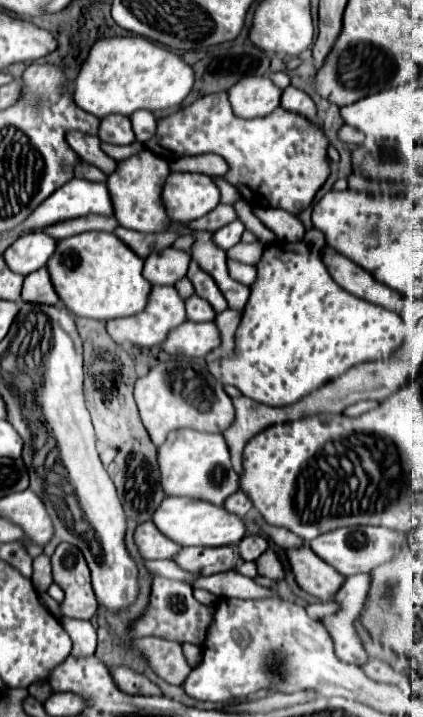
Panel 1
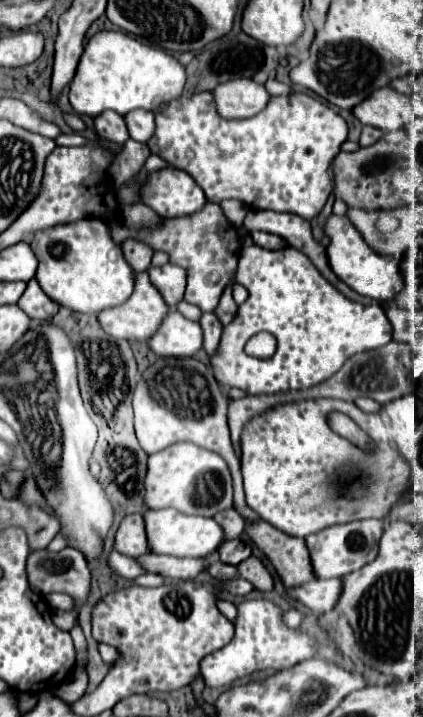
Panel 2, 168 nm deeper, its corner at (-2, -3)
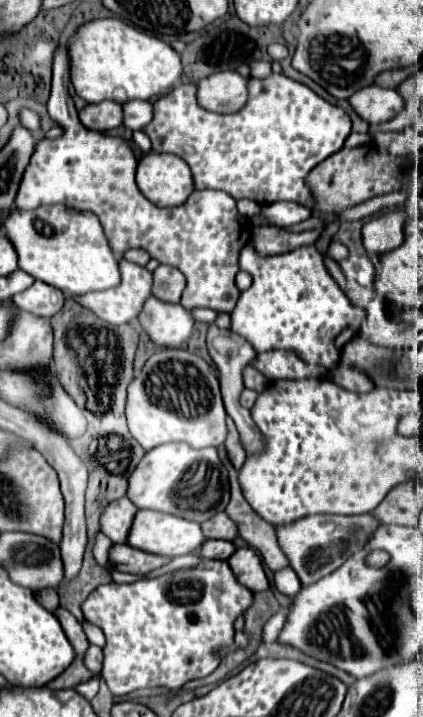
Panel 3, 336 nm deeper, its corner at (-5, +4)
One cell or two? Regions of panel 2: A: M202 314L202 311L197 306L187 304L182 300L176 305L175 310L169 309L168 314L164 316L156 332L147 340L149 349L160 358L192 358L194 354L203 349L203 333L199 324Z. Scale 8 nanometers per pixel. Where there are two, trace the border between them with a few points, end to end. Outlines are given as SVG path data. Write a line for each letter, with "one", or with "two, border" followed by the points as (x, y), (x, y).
A: two, border (175, 310), (177, 309), (185, 317), (198, 322)

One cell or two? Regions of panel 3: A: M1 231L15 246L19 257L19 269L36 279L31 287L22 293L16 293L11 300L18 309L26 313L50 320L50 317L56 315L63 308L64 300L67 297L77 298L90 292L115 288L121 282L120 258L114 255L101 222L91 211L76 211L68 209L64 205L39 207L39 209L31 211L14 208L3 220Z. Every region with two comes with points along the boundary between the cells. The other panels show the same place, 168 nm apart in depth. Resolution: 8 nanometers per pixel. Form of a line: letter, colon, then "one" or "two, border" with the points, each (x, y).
A: two, border (36, 280), (42, 280), (54, 285), (66, 297)

